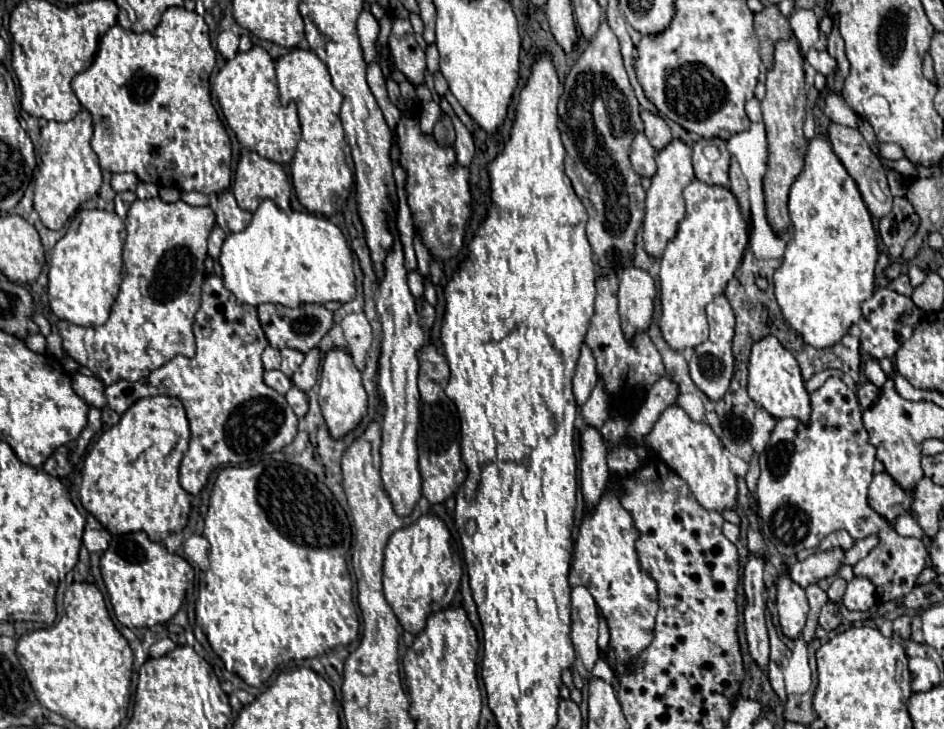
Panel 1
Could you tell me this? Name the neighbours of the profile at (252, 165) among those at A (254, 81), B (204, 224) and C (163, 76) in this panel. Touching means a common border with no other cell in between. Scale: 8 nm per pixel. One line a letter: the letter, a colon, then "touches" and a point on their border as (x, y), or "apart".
A: touches (263, 156)
B: apart
C: touches (231, 178)

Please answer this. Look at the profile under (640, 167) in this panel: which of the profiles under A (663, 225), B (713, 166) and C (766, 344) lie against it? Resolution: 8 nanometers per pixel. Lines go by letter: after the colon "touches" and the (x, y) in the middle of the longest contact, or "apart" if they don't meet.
A: touches (655, 164)
B: apart
C: apart

